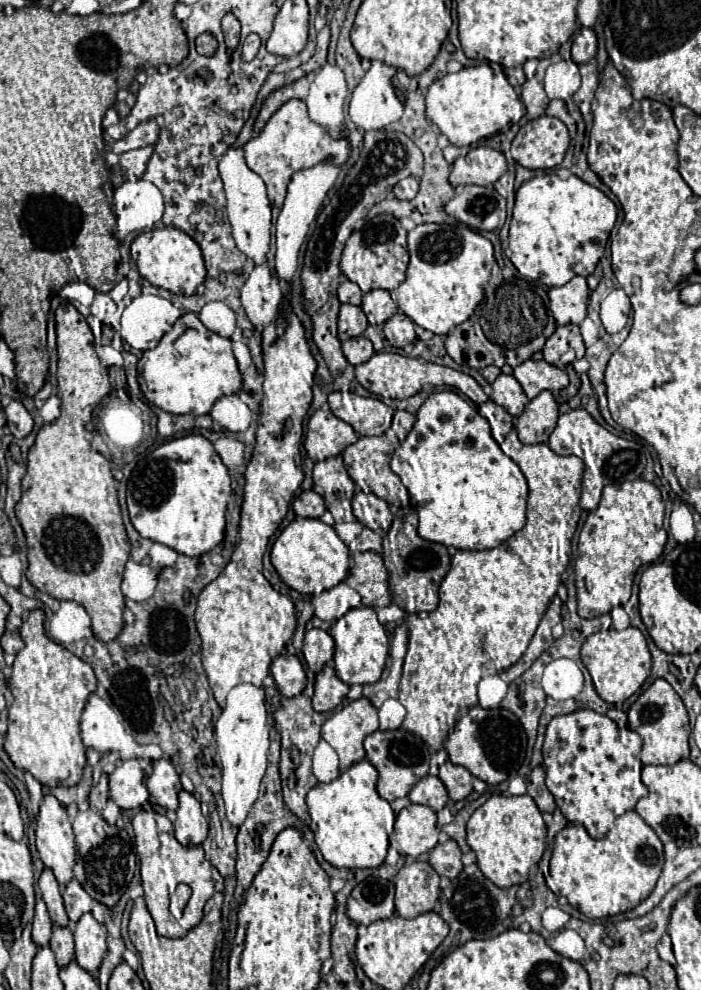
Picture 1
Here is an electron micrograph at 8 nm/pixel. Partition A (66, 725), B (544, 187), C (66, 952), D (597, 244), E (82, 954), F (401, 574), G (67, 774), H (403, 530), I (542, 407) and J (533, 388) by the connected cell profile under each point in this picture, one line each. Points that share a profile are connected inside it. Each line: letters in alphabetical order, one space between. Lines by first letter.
A G
B D
C
E
F H
I
J

